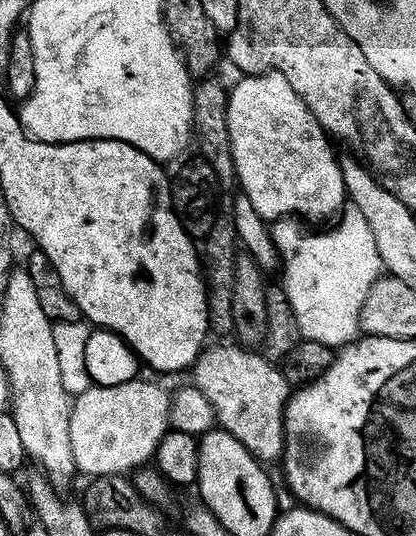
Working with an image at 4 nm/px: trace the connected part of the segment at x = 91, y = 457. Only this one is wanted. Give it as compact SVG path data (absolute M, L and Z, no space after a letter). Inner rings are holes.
M137 378L130 382L122 382L118 386L91 386L71 401L66 448L74 454L77 473L85 472L88 478L118 476L147 465L155 457L156 447L169 428L170 396L158 385Z

